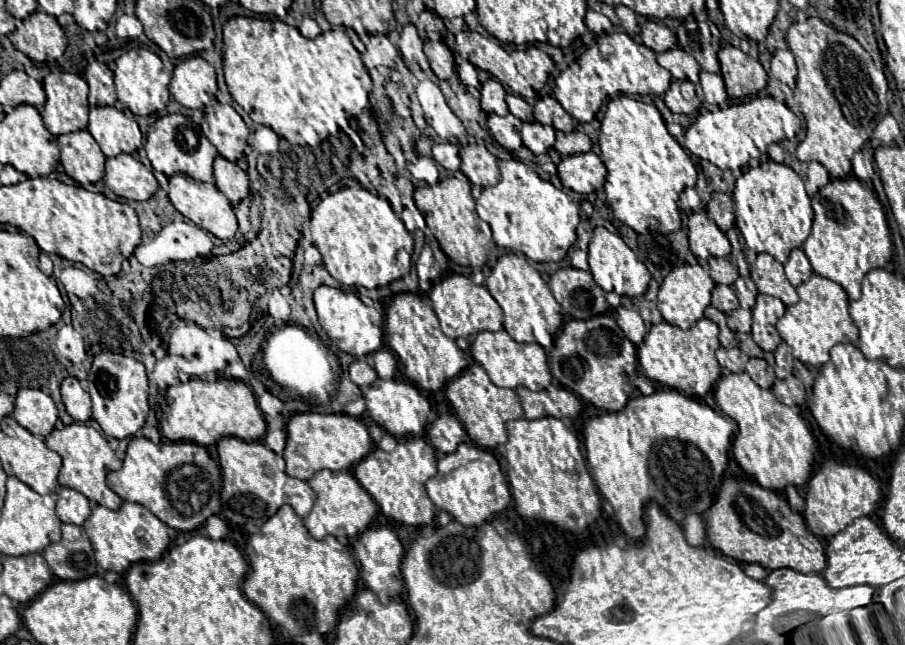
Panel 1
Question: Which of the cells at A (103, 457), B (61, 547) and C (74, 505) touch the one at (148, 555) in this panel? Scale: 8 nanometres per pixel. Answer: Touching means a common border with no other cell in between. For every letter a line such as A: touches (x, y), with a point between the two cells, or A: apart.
A: touches (108, 507)
B: touches (91, 546)
C: touches (88, 517)

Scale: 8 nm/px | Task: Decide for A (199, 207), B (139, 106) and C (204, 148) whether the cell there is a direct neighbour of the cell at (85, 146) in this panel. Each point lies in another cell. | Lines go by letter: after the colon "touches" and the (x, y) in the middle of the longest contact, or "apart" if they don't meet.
A: apart
B: apart
C: apart

